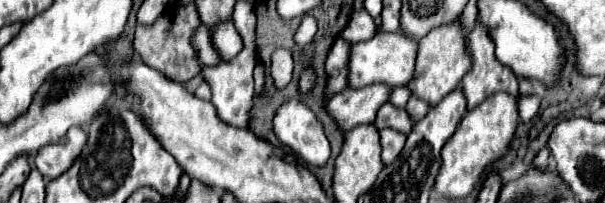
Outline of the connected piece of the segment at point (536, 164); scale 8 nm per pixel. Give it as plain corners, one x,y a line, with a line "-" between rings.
544,147
544,149
540,149
540,153
534,157
532,167
534,167
534,169
538,169
538,171
546,171
546,169
550,167
548,159
550,159
550,149
548,149
548,147

